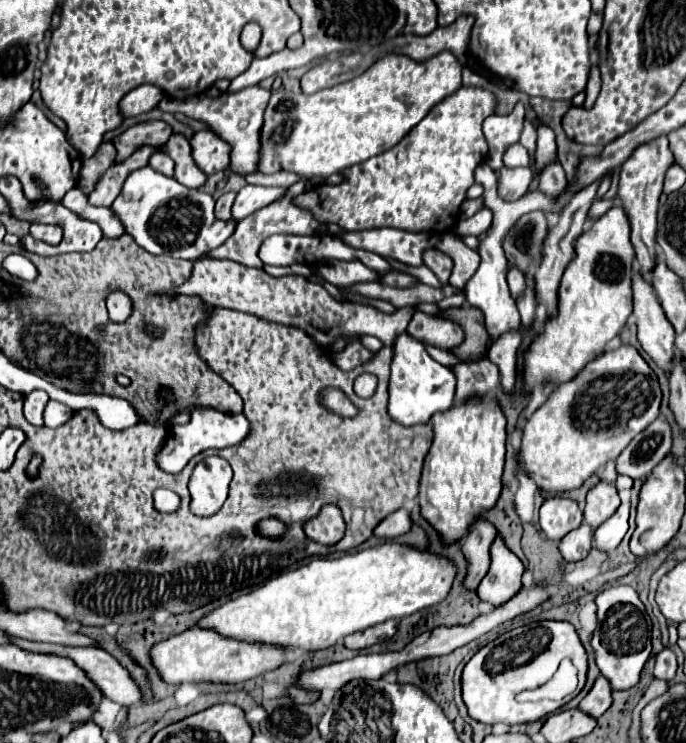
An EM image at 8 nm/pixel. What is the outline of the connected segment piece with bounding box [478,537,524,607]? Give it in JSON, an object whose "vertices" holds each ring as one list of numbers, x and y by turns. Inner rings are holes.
{"vertices":[[500,537,492,543,492,565,486,577,478,585,478,597,494,607,506,603,522,587,520,577,524,573,522,561,504,545]]}

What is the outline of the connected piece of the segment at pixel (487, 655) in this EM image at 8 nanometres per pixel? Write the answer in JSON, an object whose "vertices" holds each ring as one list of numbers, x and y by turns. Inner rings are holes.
{"vertices":[[566,621,530,623,490,641,466,663,462,673,462,697,470,717,488,725,520,725,554,713,558,707,562,707,556,705,556,701,518,703,514,697,524,689,534,689,552,679,564,657,570,657,574,665,588,665,588,655,580,643,580,637]]}

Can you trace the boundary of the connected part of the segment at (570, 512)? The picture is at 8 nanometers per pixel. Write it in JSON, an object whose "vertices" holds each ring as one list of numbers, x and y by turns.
{"vertices":[[550,497,540,507,540,529,552,541,560,541,572,529,580,527,580,523,582,511,578,509,578,503,572,499]]}

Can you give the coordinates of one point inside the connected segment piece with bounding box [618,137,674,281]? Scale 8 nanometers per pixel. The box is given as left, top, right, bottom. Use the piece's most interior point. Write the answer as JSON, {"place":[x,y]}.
{"place":[641,177]}

